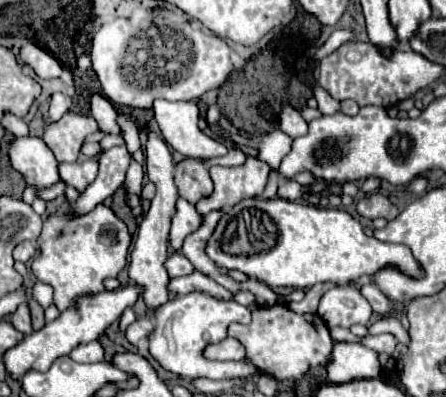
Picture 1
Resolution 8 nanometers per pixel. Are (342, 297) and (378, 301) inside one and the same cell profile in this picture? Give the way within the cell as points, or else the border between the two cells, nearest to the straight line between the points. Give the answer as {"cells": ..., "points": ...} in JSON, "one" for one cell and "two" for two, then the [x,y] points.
{"cells":"two","points":[[373,283],[364,284],[359,291],[370,303],[374,316]]}

